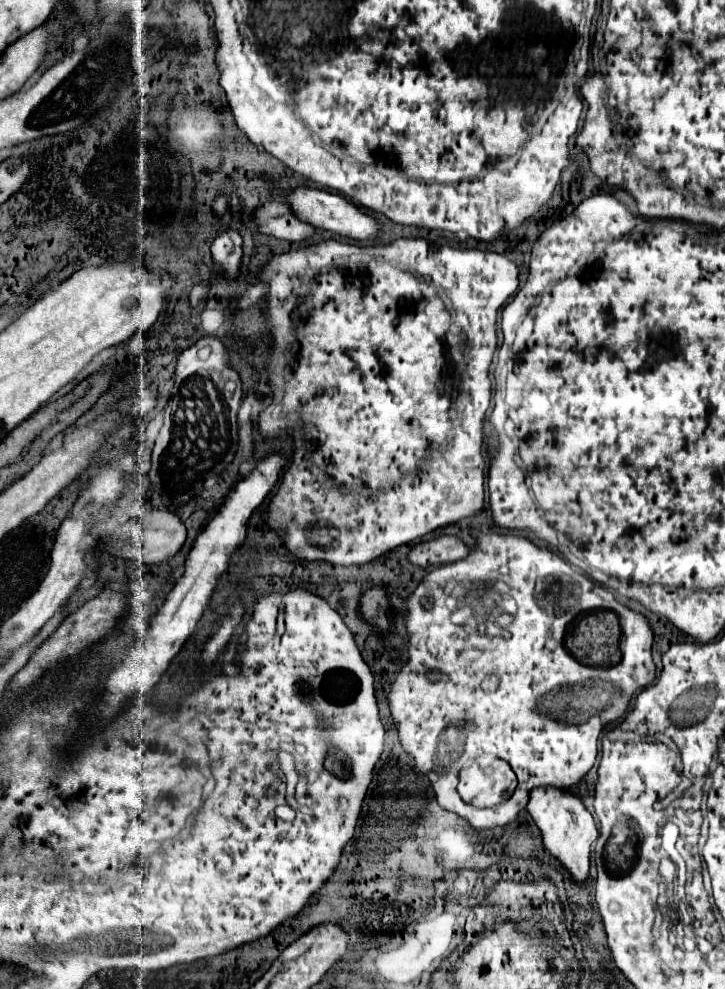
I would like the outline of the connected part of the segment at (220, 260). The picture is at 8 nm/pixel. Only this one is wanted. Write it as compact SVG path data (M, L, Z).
M234 228L214 240L212 258L228 278L236 278L242 264L242 238Z

